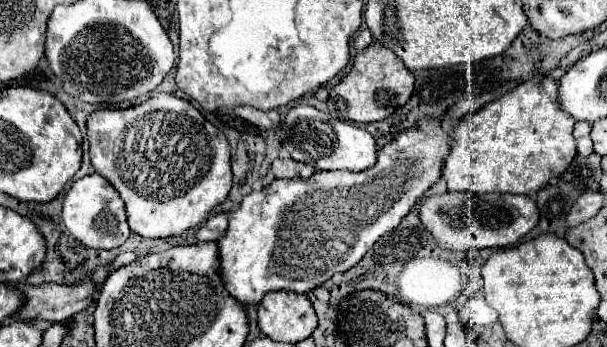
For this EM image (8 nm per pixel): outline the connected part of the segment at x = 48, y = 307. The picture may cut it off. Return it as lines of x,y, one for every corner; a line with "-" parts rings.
85,280
81,284
25,284
19,286
27,294
27,302
17,314
23,320
47,320
49,324
67,320
77,312
83,312
97,294
97,284

